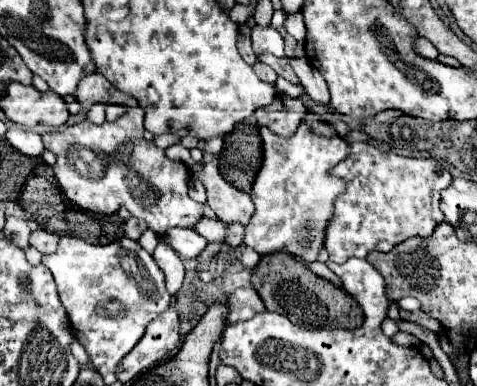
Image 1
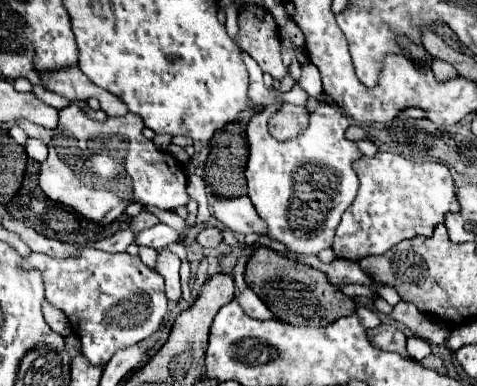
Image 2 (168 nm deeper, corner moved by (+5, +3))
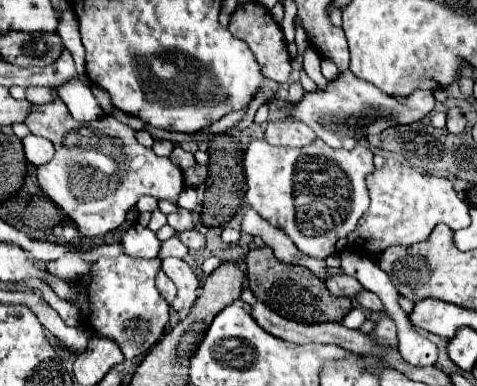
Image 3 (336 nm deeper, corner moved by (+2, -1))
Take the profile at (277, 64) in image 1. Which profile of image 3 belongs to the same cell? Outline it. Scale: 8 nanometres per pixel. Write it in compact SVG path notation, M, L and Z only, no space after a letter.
M243 3L243 5L239 5L235 9L235 13L231 15L229 31L233 33L233 37L237 37L237 39L241 39L241 41L245 41L249 45L249 49L253 51L253 55L255 55L259 67L261 67L261 73L265 77L269 77L269 79L273 79L277 83L289 81L291 59L289 59L289 53L287 53L287 43L285 43L283 31L263 5L259 5L259 3Z

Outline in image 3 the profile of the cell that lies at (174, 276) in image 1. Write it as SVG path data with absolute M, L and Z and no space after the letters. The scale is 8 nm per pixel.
M167 257L161 261L161 269L165 275L175 283L177 287L177 297L173 299L171 307L175 311L187 311L197 299L197 289L199 289L199 279L197 275L189 269L189 265L177 257Z

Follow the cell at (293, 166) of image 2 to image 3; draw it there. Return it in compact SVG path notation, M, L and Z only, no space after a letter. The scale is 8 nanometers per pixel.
M253 139L245 151L245 179L247 179L247 203L273 227L283 229L297 249L309 257L327 259L337 253L339 241L347 239L347 235L355 229L359 217L369 207L369 195L365 187L365 177L373 173L373 153L371 149L359 141L353 151L333 149L325 145L321 139L315 139L311 145L301 149L281 149L269 145L265 139Z

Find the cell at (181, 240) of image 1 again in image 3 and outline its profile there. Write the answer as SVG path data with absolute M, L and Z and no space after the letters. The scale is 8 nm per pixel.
M133 225L131 229L127 229L121 245L127 255L141 259L155 259L161 249L161 241L157 239L157 235L143 225Z

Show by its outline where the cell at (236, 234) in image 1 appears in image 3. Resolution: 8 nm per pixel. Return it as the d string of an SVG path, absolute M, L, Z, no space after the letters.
M191 229L191 231L183 231L183 233L177 233L181 237L181 241L191 249L191 251L199 251L205 247L205 235Z

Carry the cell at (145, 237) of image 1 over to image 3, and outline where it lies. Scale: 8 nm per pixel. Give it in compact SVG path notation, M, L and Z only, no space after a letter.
M161 269L157 273L157 289L167 299L167 303L173 301L173 297L175 297L175 285L173 285L173 281Z

